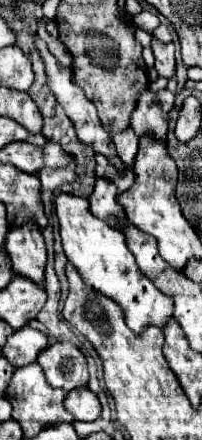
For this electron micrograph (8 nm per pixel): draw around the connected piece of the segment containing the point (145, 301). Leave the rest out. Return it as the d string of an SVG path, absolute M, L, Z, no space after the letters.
M60 194L56 198L56 214L68 262L76 268L86 286L106 294L122 308L124 320L132 332L142 334L148 326L164 328L164 324L174 318L174 302L170 296L162 294L150 280L146 280L146 276L136 268L136 260L126 246L126 236L92 216L86 198Z

